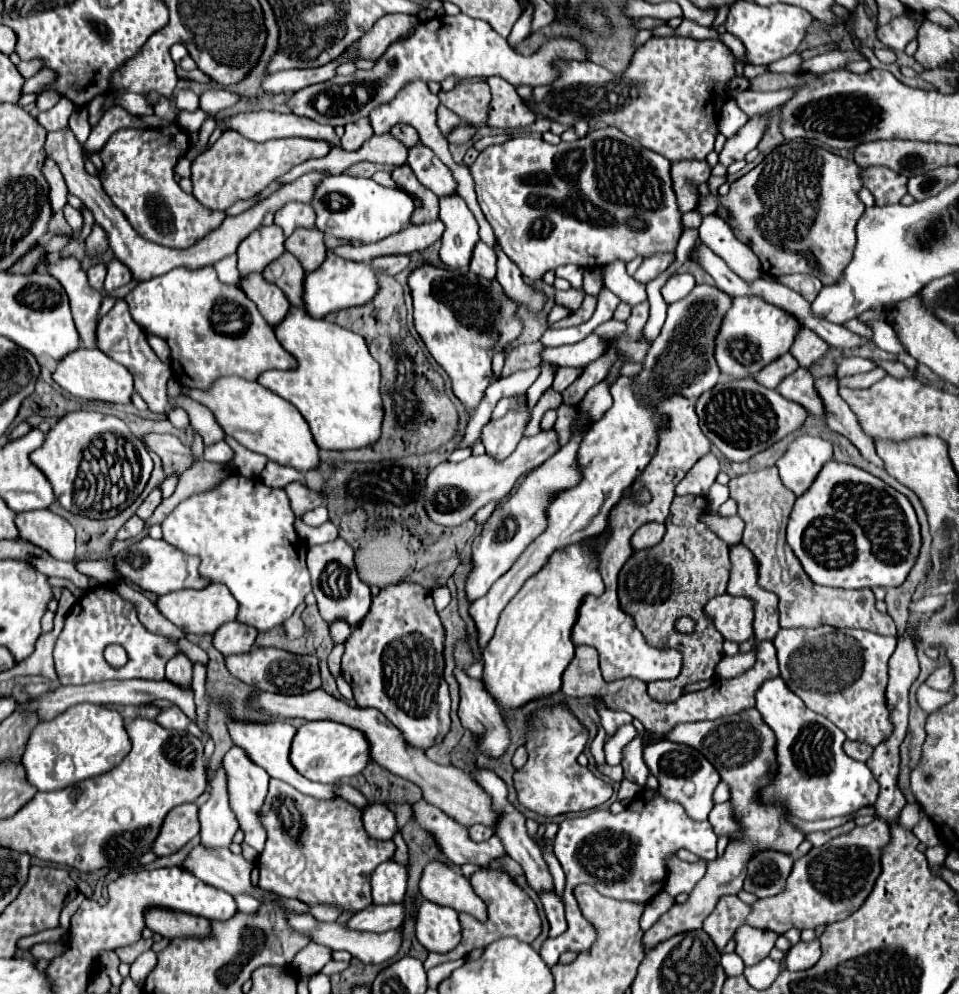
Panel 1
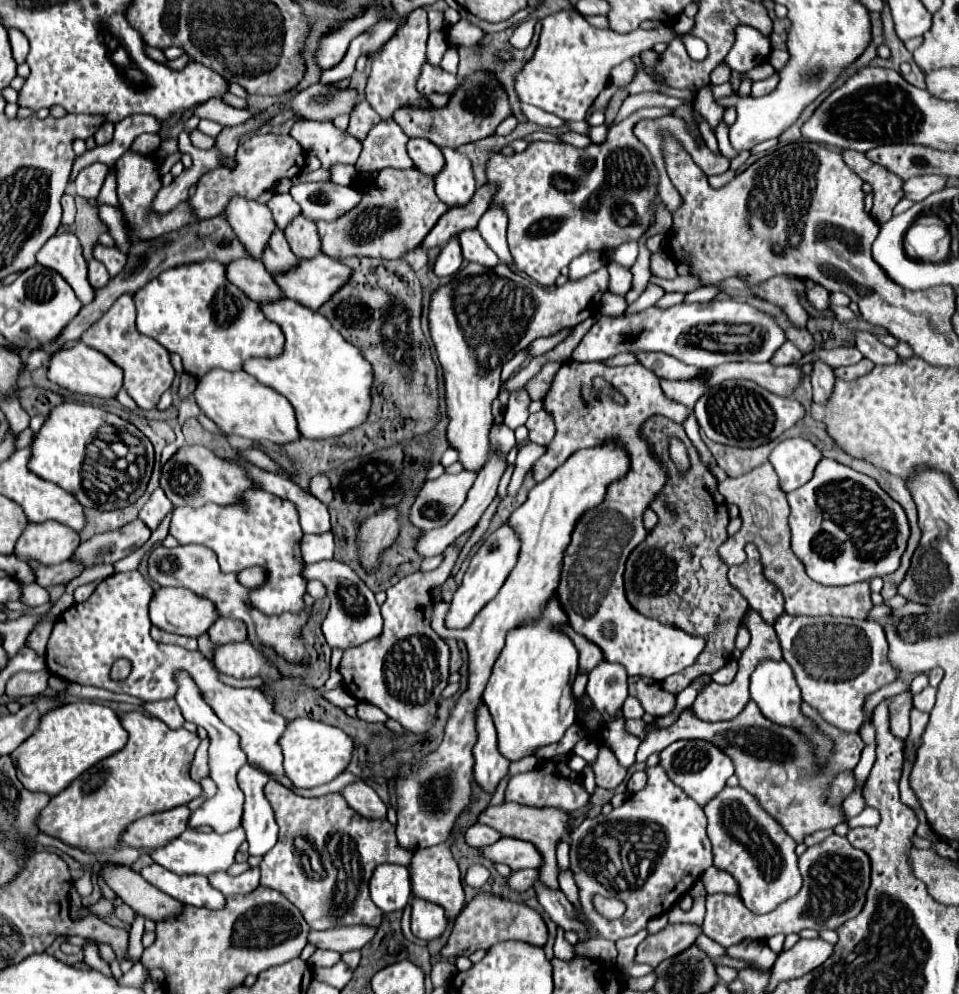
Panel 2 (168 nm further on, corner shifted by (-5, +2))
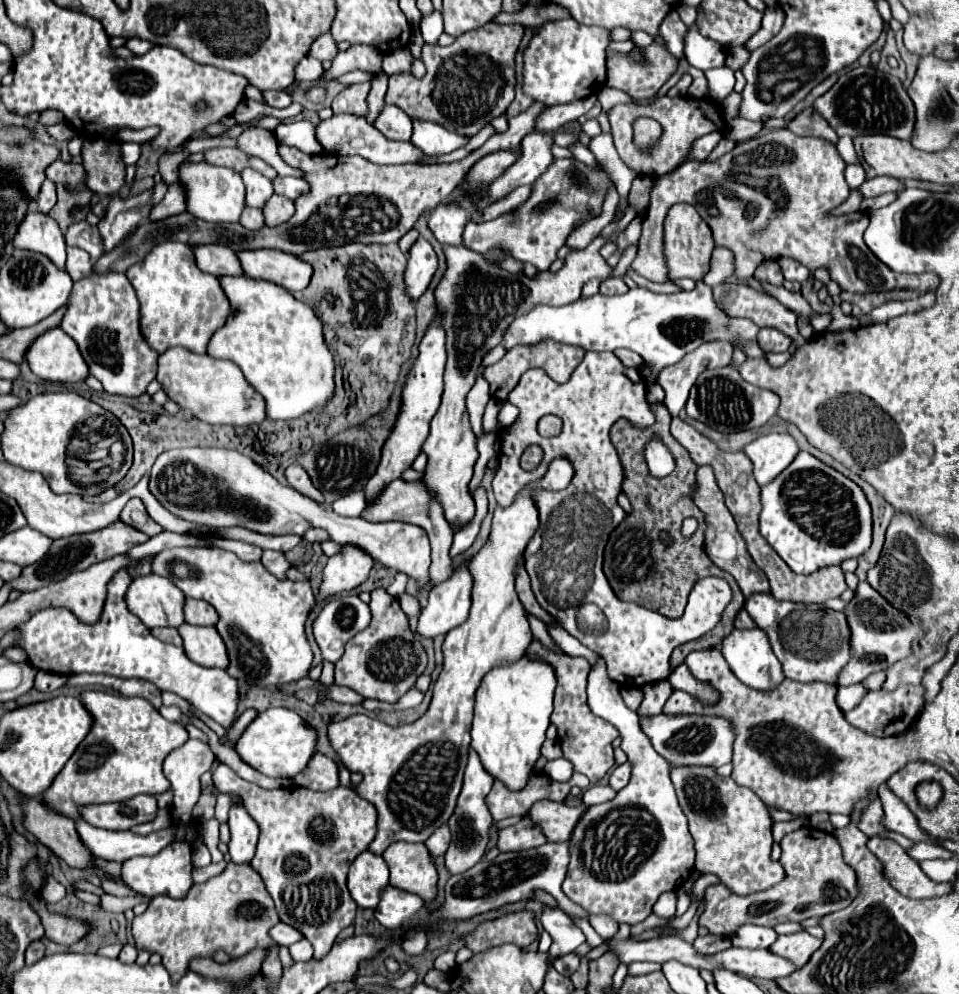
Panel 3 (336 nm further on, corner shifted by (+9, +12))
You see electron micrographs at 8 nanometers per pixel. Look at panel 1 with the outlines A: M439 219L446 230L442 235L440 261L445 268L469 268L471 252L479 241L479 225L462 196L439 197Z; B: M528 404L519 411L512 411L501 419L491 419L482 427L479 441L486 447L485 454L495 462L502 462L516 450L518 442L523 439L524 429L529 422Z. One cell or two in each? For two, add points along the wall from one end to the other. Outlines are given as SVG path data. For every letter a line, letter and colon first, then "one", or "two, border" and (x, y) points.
A: one
B: one

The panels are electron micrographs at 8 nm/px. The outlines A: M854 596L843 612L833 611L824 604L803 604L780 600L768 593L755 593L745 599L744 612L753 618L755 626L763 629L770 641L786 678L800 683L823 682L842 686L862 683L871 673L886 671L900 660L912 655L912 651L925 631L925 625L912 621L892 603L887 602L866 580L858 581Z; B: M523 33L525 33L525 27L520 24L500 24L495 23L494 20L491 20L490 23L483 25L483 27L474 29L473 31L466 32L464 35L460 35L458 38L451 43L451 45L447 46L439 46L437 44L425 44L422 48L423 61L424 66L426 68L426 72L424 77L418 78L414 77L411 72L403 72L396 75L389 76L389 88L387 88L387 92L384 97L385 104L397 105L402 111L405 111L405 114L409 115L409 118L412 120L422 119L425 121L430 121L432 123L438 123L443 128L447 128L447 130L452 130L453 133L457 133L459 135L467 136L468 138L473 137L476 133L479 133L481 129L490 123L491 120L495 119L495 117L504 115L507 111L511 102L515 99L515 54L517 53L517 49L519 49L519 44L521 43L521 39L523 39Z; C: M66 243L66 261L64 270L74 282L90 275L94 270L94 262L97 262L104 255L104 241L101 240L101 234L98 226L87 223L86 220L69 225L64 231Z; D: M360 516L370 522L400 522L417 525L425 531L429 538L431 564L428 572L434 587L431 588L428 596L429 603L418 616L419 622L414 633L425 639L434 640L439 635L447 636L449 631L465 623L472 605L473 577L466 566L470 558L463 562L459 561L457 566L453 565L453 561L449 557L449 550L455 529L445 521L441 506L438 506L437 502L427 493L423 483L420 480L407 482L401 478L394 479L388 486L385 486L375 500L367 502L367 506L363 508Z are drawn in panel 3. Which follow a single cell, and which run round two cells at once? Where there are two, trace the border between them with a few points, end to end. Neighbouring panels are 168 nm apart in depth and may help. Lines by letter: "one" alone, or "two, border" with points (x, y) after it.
A: two, border (843, 612), (849, 631), (848, 642), (851, 646), (851, 656), (836, 676), (836, 685)
B: one
C: two, border (66, 246), (78, 246), (90, 256), (93, 262)
D: two, border (456, 566), (449, 577), (434, 586)

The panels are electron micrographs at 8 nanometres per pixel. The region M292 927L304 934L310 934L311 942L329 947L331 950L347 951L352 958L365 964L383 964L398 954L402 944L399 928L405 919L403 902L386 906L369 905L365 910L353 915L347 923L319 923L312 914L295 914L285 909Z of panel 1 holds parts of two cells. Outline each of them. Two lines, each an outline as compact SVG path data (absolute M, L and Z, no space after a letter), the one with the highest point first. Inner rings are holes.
M403 902L386 906L369 905L353 915L347 923L349 932L384 933L397 929L405 919Z
M285 909L292 927L304 934L310 934L311 942L329 947L331 950L347 951L352 958L356 958L365 964L383 964L398 954L402 944L401 929L397 928L384 933L367 933L347 930L346 923L319 923L312 914L295 914Z

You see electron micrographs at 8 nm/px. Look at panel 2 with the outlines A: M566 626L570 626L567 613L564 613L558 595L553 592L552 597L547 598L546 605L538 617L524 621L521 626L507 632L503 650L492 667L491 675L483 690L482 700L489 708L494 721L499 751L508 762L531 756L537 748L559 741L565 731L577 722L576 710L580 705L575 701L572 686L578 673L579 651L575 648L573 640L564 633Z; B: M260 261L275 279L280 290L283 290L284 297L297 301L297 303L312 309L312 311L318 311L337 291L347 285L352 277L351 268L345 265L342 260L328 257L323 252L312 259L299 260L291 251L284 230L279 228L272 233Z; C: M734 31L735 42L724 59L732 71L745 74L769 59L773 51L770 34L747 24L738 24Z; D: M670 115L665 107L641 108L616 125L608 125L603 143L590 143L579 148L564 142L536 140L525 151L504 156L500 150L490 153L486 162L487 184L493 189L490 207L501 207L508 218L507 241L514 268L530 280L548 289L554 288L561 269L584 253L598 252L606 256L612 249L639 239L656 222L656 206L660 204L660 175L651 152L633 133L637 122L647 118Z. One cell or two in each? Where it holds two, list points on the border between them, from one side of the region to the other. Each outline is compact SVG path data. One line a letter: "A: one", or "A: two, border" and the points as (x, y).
A: one
B: two, border (300, 260), (292, 271), (277, 274), (273, 277)
C: one
D: one

